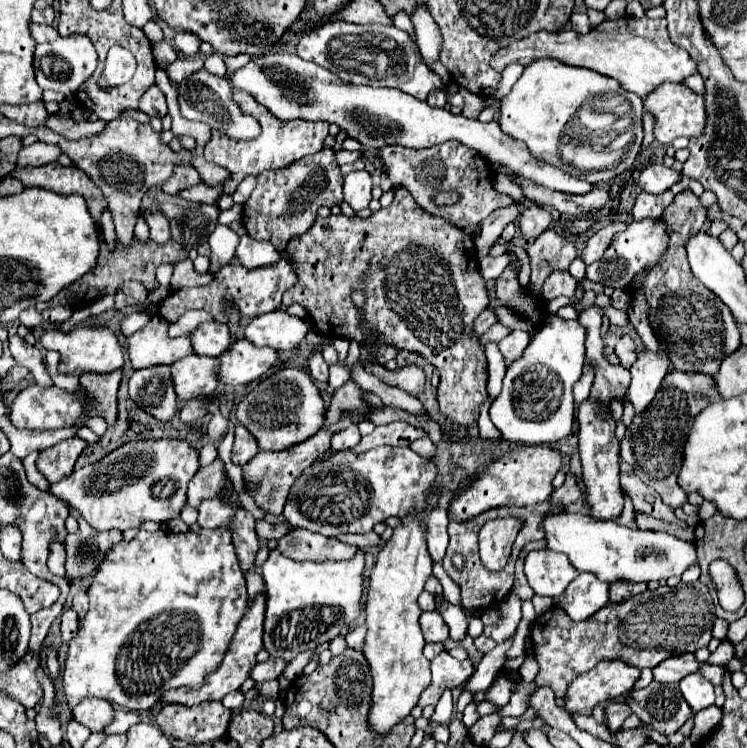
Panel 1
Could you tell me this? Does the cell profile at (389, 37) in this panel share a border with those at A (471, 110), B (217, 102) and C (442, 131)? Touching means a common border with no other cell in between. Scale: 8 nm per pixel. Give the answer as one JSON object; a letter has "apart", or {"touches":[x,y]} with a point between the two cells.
{"A":{"touches":[462,98]},"B":"apart","C":{"touches":[359,84]}}

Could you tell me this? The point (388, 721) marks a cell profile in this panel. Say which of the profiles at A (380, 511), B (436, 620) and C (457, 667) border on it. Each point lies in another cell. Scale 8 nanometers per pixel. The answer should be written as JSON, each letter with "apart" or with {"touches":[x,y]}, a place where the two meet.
{"A":{"touches":[408,512]},"B":{"touches":[421,628]},"C":{"touches":[429,682]}}

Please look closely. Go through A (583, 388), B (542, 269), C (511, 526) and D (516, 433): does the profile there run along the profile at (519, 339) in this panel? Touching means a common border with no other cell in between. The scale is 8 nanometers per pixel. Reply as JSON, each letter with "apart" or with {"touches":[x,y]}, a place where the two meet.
{"A":"apart","B":"apart","C":"apart","D":{"touches":[522,353]}}

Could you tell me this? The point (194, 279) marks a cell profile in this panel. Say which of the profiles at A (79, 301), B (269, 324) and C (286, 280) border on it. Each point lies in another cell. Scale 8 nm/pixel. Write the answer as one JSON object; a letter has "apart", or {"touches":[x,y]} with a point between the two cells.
{"A":{"touches":[181,260]},"B":"apart","C":{"touches":[195,286]}}

